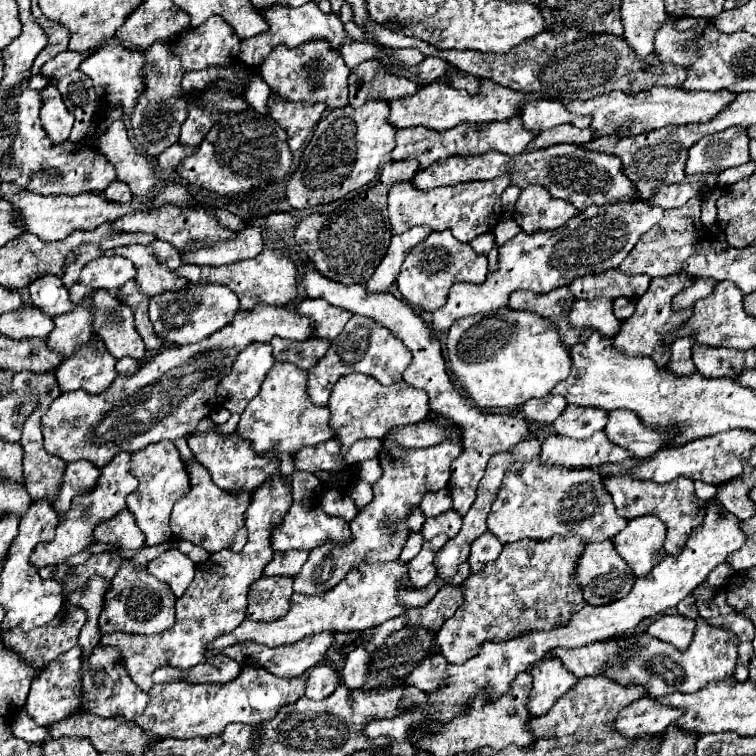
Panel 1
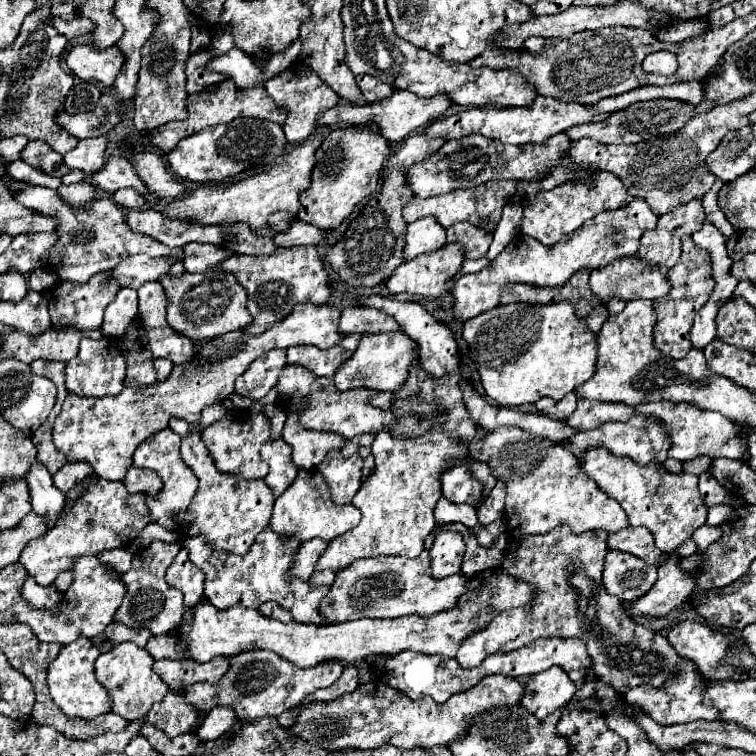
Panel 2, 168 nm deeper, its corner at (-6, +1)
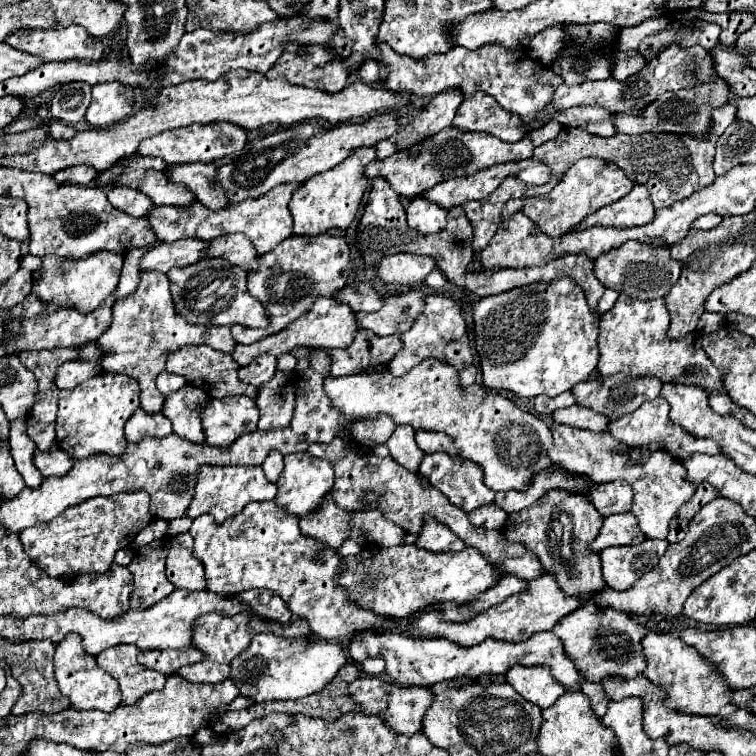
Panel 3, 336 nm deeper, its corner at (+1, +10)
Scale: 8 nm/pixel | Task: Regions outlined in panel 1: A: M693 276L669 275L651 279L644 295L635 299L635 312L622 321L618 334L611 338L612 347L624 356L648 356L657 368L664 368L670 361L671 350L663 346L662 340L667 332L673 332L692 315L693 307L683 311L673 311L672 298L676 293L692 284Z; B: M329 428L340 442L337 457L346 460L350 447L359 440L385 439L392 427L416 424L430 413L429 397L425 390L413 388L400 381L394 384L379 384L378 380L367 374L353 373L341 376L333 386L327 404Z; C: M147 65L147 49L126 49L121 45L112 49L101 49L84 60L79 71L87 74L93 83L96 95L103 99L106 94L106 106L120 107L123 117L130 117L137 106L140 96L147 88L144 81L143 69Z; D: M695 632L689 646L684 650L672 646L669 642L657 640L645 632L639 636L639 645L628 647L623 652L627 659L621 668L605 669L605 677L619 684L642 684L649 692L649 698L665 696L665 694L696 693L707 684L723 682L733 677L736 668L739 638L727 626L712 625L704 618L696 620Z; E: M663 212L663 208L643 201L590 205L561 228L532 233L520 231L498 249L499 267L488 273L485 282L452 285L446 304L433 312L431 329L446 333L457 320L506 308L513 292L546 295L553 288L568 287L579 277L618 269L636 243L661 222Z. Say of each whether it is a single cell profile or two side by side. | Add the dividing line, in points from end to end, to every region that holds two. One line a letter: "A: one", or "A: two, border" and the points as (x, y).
A: one
B: one
C: one
D: one
E: one

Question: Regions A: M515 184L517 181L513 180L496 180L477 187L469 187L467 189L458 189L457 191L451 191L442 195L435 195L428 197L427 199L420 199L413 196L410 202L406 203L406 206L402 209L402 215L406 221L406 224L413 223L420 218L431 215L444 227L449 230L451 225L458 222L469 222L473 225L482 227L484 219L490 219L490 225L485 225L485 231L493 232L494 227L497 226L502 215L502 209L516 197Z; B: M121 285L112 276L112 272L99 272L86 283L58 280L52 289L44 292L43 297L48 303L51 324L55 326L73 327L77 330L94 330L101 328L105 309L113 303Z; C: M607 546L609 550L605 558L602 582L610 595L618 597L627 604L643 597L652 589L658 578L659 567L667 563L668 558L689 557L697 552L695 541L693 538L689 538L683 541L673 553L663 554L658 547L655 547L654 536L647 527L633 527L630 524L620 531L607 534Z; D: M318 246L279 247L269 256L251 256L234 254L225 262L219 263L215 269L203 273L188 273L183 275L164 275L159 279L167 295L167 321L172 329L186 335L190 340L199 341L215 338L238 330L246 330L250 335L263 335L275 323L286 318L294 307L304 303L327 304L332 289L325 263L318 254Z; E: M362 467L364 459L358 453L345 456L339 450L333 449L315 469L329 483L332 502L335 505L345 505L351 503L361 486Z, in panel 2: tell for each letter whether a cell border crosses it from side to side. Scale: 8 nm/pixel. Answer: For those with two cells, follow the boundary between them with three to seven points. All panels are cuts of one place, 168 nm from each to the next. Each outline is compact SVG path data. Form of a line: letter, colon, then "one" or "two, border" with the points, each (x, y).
A: one
B: one
C: two, border (609, 550), (629, 552), (648, 563), (656, 562), (662, 553)
D: two, border (214, 269), (232, 273), (246, 291), (246, 308), (252, 321), (245, 329)
E: one

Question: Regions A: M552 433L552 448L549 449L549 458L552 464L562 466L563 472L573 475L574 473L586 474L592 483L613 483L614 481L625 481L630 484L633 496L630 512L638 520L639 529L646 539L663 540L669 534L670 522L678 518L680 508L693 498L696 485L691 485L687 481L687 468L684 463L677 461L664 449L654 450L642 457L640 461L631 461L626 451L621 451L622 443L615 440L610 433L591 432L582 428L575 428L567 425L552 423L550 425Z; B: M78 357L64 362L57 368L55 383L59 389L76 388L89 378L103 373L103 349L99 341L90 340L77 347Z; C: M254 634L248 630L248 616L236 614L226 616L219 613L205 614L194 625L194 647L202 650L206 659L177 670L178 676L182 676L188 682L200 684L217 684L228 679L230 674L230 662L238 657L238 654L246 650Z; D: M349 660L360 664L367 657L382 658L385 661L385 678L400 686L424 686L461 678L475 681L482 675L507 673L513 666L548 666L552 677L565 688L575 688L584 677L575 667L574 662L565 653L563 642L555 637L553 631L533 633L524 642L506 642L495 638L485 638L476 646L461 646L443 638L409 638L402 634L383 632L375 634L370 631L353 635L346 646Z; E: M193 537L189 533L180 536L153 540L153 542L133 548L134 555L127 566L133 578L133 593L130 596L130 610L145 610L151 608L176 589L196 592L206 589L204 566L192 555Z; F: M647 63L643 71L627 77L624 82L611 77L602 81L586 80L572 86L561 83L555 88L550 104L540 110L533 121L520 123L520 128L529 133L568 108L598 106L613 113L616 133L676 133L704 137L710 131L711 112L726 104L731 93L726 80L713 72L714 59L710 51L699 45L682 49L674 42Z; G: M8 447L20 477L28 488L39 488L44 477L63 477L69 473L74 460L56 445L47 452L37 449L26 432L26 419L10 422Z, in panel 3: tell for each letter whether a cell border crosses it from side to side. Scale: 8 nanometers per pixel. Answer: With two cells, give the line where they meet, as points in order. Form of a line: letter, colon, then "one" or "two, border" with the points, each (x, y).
A: one
B: one
C: one
D: one
E: two, border (170, 537), (165, 558), (165, 574), (176, 588)
F: two, border (713, 72), (708, 81), (690, 88), (663, 92), (637, 113), (613, 114)
G: two, border (37, 449), (34, 452), (34, 466), (43, 477)

